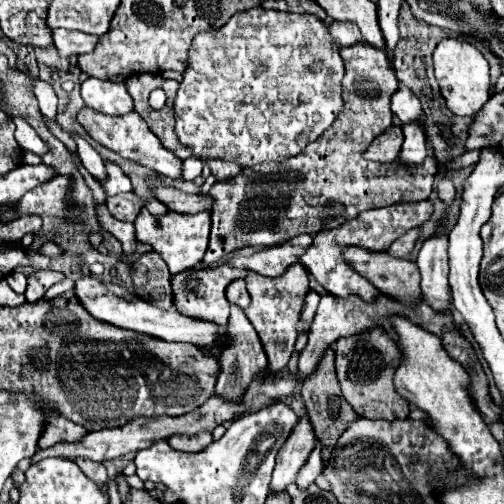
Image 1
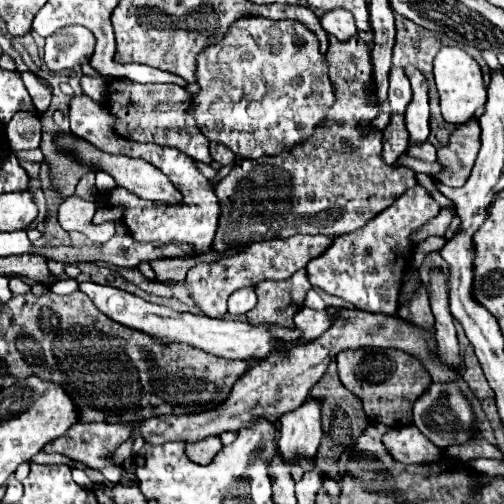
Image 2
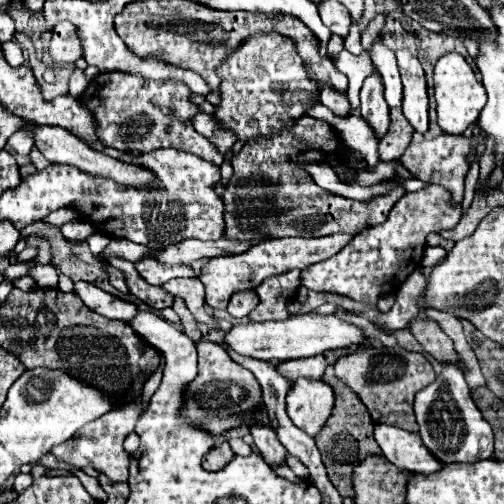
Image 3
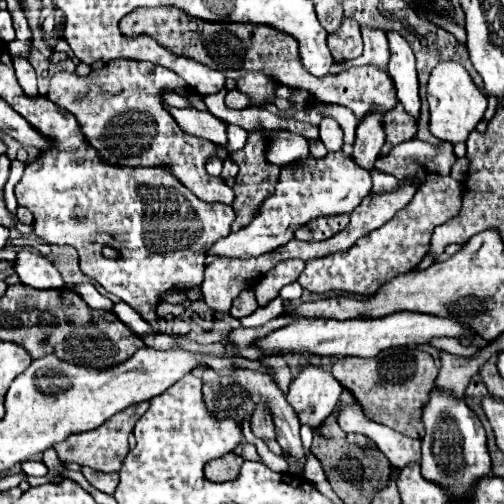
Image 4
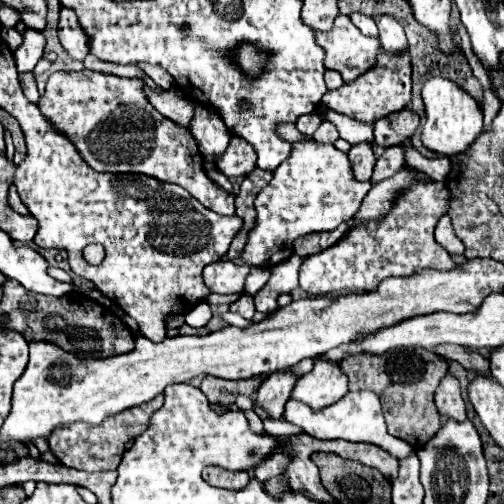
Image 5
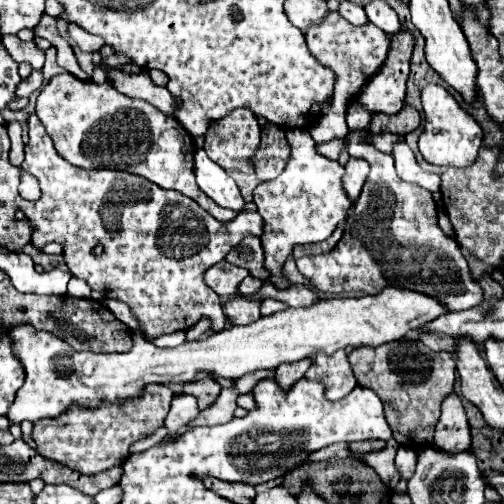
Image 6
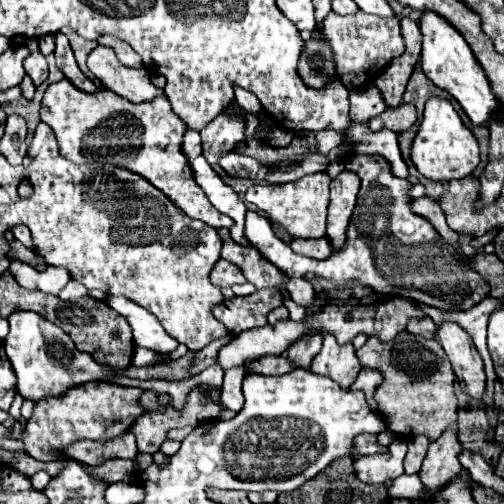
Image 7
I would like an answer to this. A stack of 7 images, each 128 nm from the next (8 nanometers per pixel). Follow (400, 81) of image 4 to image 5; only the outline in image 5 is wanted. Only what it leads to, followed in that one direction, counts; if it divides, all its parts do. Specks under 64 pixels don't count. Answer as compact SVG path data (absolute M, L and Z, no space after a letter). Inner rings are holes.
M374 16L374 20L380 30L378 40L380 40L382 48L390 54L402 54L408 48L404 28L390 16Z

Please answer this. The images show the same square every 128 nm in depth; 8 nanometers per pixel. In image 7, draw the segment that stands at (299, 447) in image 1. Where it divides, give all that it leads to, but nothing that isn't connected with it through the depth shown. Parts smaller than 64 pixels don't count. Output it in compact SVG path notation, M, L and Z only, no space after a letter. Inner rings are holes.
M324 336L322 350L312 360L310 372L318 376L330 376L346 392L350 390L352 382L360 372L360 362L356 360L356 352L352 344L340 346L336 344L336 340L332 340L332 336Z

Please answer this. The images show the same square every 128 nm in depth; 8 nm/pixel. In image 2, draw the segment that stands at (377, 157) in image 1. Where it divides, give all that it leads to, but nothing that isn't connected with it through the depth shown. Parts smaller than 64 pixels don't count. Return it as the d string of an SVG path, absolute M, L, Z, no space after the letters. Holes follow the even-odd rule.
M392 114L390 124L384 128L382 138L382 160L386 164L394 164L408 148L408 132L404 128L404 116Z

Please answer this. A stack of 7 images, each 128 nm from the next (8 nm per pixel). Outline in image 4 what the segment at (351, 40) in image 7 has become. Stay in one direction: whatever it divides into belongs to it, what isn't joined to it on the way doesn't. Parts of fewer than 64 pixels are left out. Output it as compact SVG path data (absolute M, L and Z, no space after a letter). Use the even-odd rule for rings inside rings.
M344 18L340 30L336 30L334 34L328 36L328 48L336 62L358 58L362 54L360 26L354 20ZM324 120L320 124L320 140L324 142L328 152L340 152L342 150L342 130L334 120Z

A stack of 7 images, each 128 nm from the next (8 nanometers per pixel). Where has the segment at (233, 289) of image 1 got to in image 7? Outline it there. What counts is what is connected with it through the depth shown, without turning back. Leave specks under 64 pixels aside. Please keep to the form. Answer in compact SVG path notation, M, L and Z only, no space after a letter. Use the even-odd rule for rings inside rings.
M274 288L256 290L250 296L232 296L212 308L212 314L230 330L244 332L244 328L260 328L272 308L282 304L282 296Z

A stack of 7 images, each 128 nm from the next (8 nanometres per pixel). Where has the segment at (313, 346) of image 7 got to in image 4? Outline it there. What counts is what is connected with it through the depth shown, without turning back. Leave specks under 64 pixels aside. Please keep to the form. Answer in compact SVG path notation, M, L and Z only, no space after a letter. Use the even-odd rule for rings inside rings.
M264 406L256 408L256 412L252 414L252 418L250 418L250 428L252 428L252 432L254 432L258 438L262 438L262 440L274 440L274 438L276 438L272 416L270 416L268 408L264 408Z

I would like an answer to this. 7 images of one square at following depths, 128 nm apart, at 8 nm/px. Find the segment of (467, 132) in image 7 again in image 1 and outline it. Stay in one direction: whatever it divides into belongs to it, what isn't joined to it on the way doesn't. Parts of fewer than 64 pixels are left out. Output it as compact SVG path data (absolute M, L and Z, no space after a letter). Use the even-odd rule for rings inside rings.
M444 38L434 50L434 72L440 92L450 112L458 116L474 116L490 98L488 62L474 44L464 38Z

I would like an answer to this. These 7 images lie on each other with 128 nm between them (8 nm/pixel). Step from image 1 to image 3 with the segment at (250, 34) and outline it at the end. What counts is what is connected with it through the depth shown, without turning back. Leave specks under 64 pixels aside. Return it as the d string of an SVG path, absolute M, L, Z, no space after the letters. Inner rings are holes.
M260 32L242 40L216 68L216 74L220 76L220 104L214 106L214 118L220 128L232 130L242 144L262 136L272 138L292 128L306 110L318 104L318 80L308 76L296 42L278 32Z

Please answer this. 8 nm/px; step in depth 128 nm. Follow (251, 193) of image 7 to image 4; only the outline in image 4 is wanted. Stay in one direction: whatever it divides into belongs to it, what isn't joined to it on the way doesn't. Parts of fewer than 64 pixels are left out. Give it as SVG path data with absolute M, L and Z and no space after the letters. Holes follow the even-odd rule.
M330 152L326 158L316 160L312 156L304 158L304 168L288 170L282 168L280 180L276 184L276 192L268 196L260 208L260 216L256 216L246 228L238 232L230 232L230 236L220 238L206 254L208 256L230 256L230 258L250 258L260 256L264 252L272 252L278 246L284 246L294 238L294 230L306 224L316 216L332 216L332 214L350 214L364 196L370 194L372 180L368 170L358 168L358 164L340 152Z

